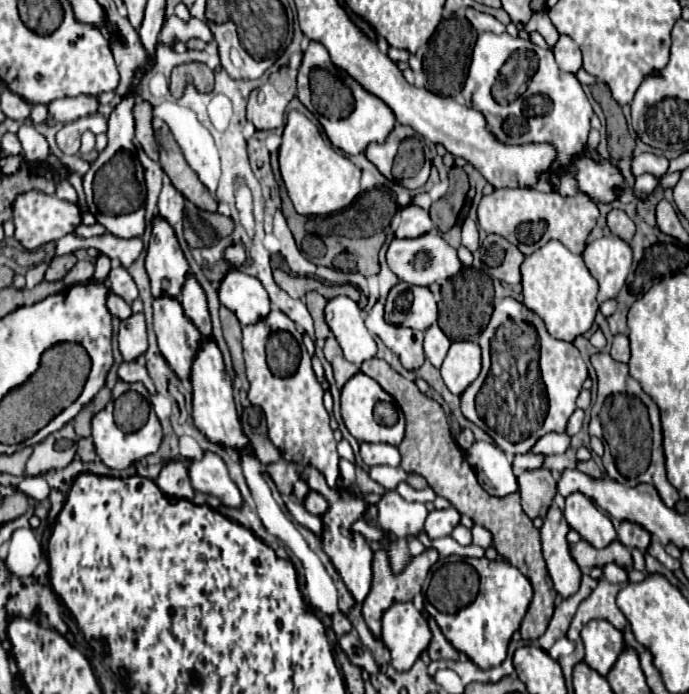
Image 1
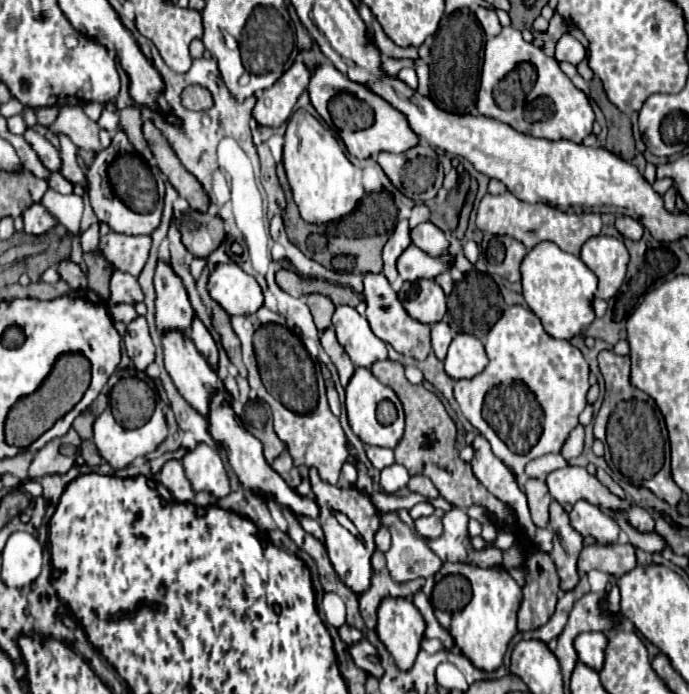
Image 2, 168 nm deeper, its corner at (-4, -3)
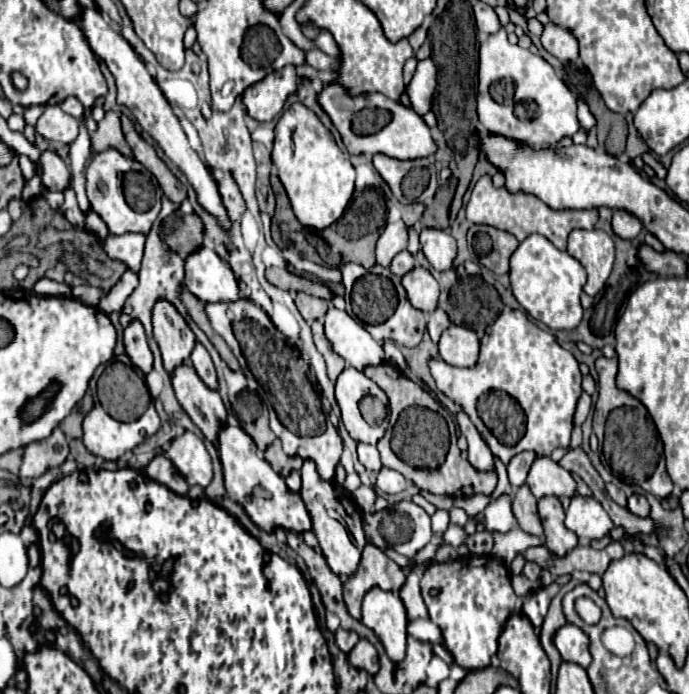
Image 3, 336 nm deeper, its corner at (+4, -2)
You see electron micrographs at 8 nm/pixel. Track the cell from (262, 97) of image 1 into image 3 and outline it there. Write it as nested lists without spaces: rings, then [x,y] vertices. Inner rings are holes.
[[[285,65],[279,71],[269,73],[243,93],[247,113],[257,121],[271,121],[283,109],[285,99],[297,89],[297,75],[293,65]]]

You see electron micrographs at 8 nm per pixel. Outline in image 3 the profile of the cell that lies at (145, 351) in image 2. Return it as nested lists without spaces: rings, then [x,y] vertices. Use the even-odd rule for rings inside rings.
[[[133,319],[125,327],[123,341],[125,341],[125,351],[131,357],[133,365],[137,365],[147,375],[151,371],[151,367],[153,367],[153,353],[151,353],[149,345],[147,345],[145,329],[143,329],[143,325],[137,319]]]

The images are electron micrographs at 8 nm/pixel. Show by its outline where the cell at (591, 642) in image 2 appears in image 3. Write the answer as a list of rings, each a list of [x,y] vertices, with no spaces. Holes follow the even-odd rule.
[[[571,623],[563,625],[561,629],[557,629],[557,633],[553,637],[553,643],[559,649],[563,661],[577,663],[583,669],[589,667],[589,663],[591,663],[589,639],[587,639],[587,635],[579,627],[575,627]]]

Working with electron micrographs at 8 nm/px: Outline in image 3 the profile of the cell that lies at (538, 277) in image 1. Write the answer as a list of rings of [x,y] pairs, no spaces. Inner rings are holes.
[[[529,235],[511,255],[511,291],[523,309],[549,329],[575,329],[583,317],[580,295],[587,281],[585,267],[567,251],[559,251],[543,235]]]

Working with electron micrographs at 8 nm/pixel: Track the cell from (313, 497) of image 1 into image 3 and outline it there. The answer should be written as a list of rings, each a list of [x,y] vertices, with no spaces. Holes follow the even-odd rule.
[[[225,425],[219,433],[219,451],[221,451],[221,463],[225,473],[225,489],[227,495],[237,501],[243,511],[249,515],[249,519],[263,531],[273,533],[277,527],[283,527],[287,531],[305,533],[311,531],[311,517],[305,509],[305,503],[299,493],[293,493],[283,477],[279,477],[271,465],[257,455],[257,447],[253,439],[241,431],[239,427]]]

